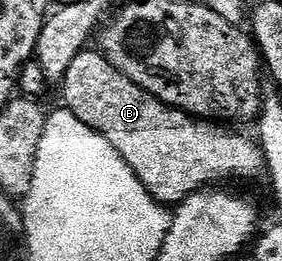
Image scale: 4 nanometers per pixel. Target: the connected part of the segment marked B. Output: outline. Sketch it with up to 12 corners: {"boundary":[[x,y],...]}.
{"boundary":[[98,49],[60,80],[65,110],[156,202],[254,179],[253,138],[140,89]]}

